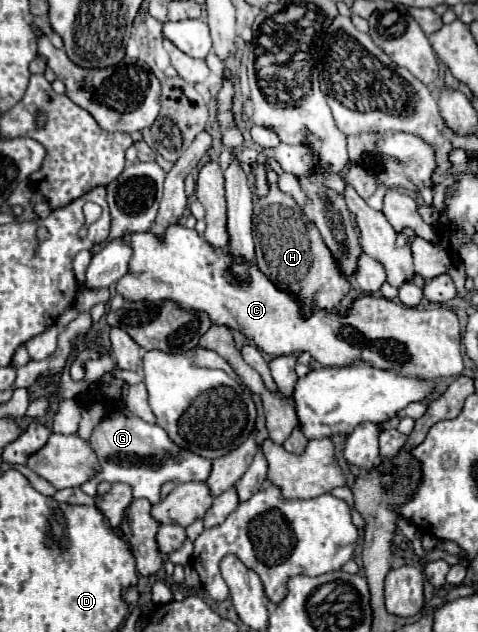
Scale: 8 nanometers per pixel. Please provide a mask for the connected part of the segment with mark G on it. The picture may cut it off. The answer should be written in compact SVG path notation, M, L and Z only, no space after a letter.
M120 408L108 414L90 436L90 444L100 458L102 470L98 476L88 480L82 490L94 496L96 486L106 480L110 484L124 482L132 488L134 498L148 498L152 504L160 500L160 488L164 482L192 482L192 480L206 480L212 470L212 462L202 458L190 450L182 450L178 444L170 442L166 430L158 424L148 424L142 418L134 416L128 408Z

